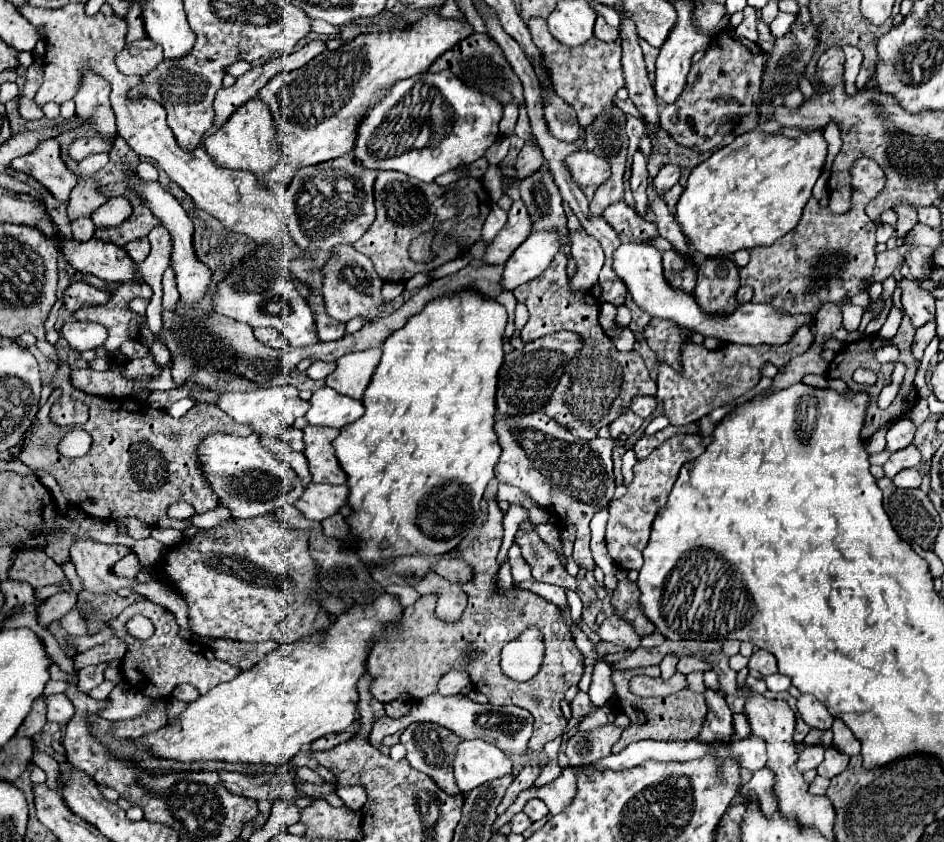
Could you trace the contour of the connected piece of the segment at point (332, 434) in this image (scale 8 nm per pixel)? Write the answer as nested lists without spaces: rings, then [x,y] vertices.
[[[306,426],[304,430],[304,444],[306,444],[306,458],[310,462],[310,474],[314,482],[328,482],[328,484],[346,484],[348,476],[338,466],[338,458],[332,448],[332,440],[340,434],[338,428],[324,428],[324,426]]]

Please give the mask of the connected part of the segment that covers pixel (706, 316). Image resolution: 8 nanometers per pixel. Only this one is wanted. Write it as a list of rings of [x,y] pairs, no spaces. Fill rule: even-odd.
[[[622,242],[622,246],[614,252],[614,270],[620,280],[628,286],[628,292],[636,306],[654,318],[664,318],[680,324],[682,330],[698,332],[702,336],[714,336],[722,342],[736,342],[736,344],[784,344],[790,336],[808,322],[814,322],[814,316],[784,316],[768,304],[740,304],[738,310],[730,312],[730,316],[710,316],[710,312],[702,312],[694,294],[686,294],[680,288],[674,288],[664,278],[662,268],[662,254],[648,244],[640,242]]]

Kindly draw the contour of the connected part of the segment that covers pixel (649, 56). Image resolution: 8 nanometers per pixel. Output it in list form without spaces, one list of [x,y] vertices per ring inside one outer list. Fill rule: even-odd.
[[[640,40],[640,46],[642,46],[642,50],[644,50],[646,68],[648,68],[648,72],[650,72],[650,74],[654,74],[654,60],[656,60],[656,56],[658,56],[658,48],[650,46],[646,40]]]

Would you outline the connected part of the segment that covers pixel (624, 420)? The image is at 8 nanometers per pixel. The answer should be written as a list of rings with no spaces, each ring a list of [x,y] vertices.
[[[630,408],[622,410],[622,414],[618,416],[618,420],[614,420],[614,424],[610,424],[610,436],[618,438],[620,434],[632,434],[634,430],[638,430],[642,426],[642,418],[638,418],[638,414],[634,414]]]

